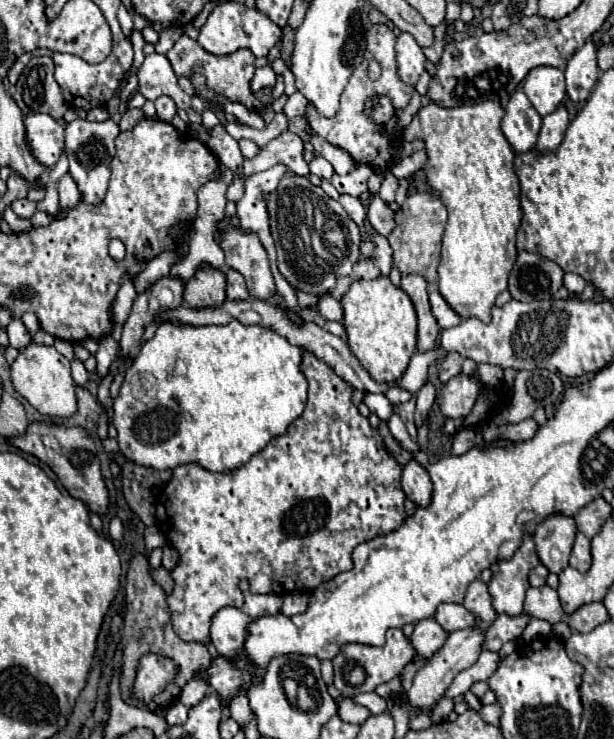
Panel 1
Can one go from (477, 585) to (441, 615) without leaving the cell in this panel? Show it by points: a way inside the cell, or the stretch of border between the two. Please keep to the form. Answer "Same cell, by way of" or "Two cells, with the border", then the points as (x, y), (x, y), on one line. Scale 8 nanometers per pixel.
Two cells, with the border (463, 604), (468, 610), (470, 610), (470, 612), (472, 612), (472, 614), (477, 615), (477, 617), (481, 619), (483, 627)

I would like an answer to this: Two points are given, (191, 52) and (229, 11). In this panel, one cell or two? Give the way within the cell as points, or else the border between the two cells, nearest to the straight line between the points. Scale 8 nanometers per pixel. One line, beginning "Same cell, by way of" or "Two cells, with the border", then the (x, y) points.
Two cells, with the border (197, 40), (198, 44), (206, 52), (210, 52), (210, 54), (233, 54), (242, 48), (249, 48), (257, 57)

